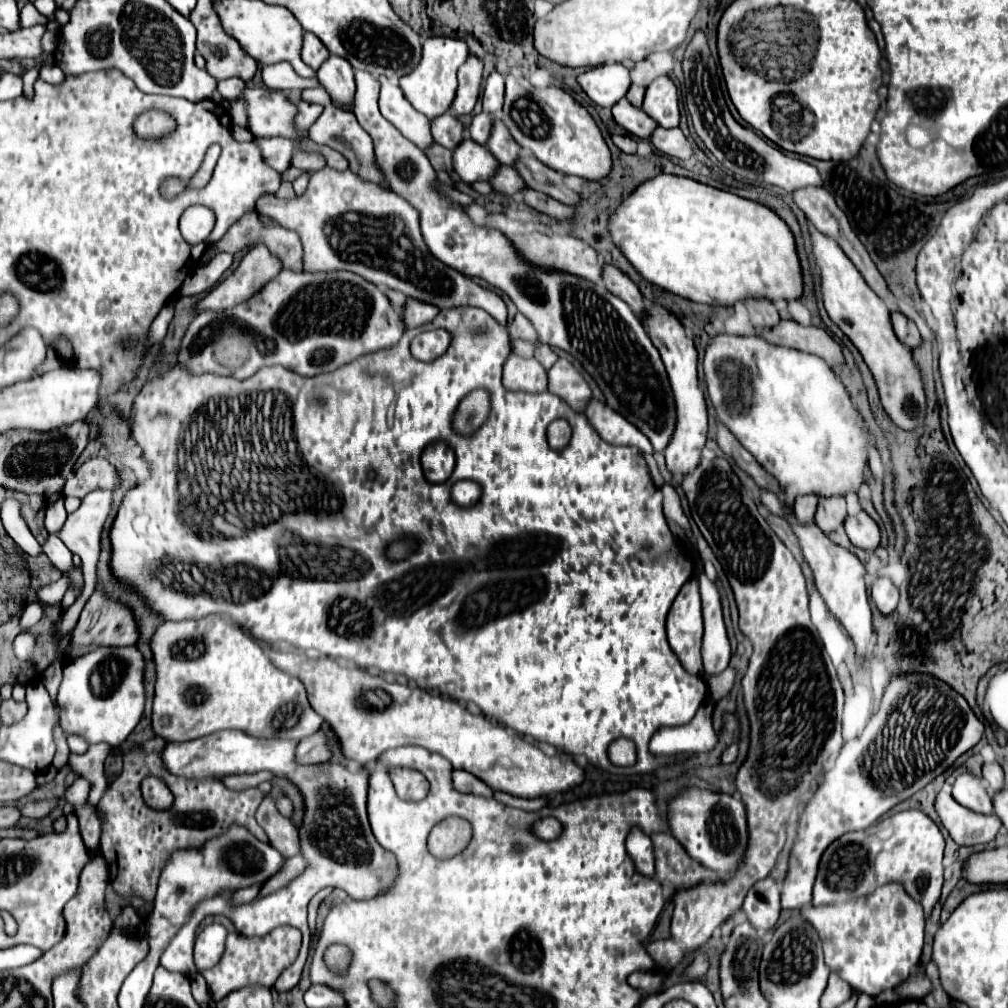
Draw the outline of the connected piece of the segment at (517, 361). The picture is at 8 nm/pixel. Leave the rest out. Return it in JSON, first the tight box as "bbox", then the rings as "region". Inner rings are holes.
{"bbox":[503,351,547,393],"region":[[[511,351],[503,365],[503,385],[509,391],[541,393],[547,391],[547,371],[535,357],[523,359]]]}

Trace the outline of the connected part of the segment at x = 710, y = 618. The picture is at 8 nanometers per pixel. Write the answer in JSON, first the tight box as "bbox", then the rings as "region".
{"bbox":[699,571,731,675],"region":[[[705,571],[699,573],[699,589],[703,601],[703,621],[705,621],[705,635],[703,635],[703,667],[705,675],[717,675],[727,669],[731,659],[731,643],[727,637],[723,609],[721,609],[721,595]]]}

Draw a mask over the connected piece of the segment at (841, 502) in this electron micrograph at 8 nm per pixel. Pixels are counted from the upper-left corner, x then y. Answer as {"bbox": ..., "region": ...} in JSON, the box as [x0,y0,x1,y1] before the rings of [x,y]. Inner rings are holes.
{"bbox":[815,495,845,533],"region":[[[833,495],[833,497],[823,497],[819,499],[817,513],[815,513],[815,523],[825,531],[831,533],[835,531],[843,519],[845,519],[845,497]]]}

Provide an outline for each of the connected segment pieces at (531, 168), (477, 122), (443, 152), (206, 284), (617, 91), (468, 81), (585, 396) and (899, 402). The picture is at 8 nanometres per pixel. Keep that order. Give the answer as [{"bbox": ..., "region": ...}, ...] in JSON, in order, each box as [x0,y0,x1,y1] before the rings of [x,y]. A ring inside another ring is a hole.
[{"bbox":[515,155,579,205],"region":[[[519,155],[519,159],[515,161],[515,171],[523,177],[527,187],[541,191],[549,197],[555,197],[557,201],[561,201],[565,205],[579,203],[579,195],[563,183],[563,175],[555,173],[553,169],[549,169],[547,165],[543,165],[535,157]]]},{"bbox":[469,113,491,145],"region":[[[479,113],[473,117],[471,125],[469,125],[469,135],[473,141],[477,141],[479,145],[485,145],[487,137],[491,133],[491,115],[489,113]]]},{"bbox":[425,143,453,171],"region":[[[433,143],[433,145],[429,145],[427,149],[425,149],[425,155],[429,155],[429,161],[431,161],[431,165],[439,171],[453,171],[453,167],[451,167],[451,151],[449,149],[445,149],[443,145],[439,145],[439,143]]]},{"bbox":[179,253,233,295],"region":[[[219,253],[217,257],[207,263],[207,267],[197,267],[185,281],[183,287],[179,289],[181,295],[199,295],[203,291],[209,291],[215,287],[215,283],[221,279],[221,275],[231,267],[233,255],[231,253]]]},{"bbox":[577,63,631,109],"region":[[[619,63],[599,65],[577,77],[583,91],[599,105],[611,109],[629,91],[631,77],[629,71]]]},{"bbox":[451,57,483,115],"region":[[[469,57],[467,63],[459,69],[459,87],[457,95],[451,105],[453,115],[469,115],[477,103],[479,97],[479,87],[481,87],[481,71],[483,63],[477,57]]]},{"bbox":[549,359,593,413],"region":[[[559,359],[549,369],[549,391],[561,397],[575,413],[585,413],[585,407],[593,399],[587,381],[567,359]]]},{"bbox":[807,227,925,431],"region":[[[807,227],[811,237],[811,251],[815,257],[815,263],[819,267],[821,277],[821,293],[823,293],[823,305],[827,309],[827,315],[833,323],[851,339],[851,343],[859,349],[865,363],[869,365],[877,387],[881,395],[883,407],[893,419],[895,425],[899,425],[905,431],[911,431],[919,425],[923,425],[925,417],[925,395],[923,385],[919,377],[919,369],[915,367],[911,359],[911,351],[895,337],[889,321],[889,309],[887,305],[867,287],[865,279],[859,275],[855,265],[843,255],[843,249],[827,235],[819,233],[815,227]]]}]

